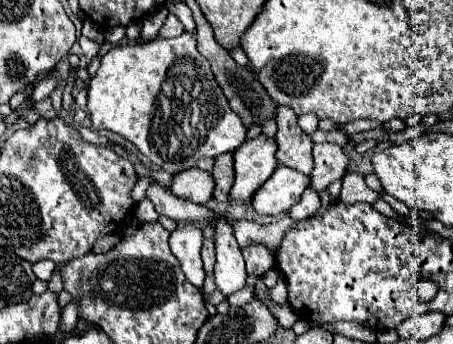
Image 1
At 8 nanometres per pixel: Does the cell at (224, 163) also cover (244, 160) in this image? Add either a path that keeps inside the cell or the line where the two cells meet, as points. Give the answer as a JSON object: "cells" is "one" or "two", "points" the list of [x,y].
{"cells":"two","points":[[230,199],[230,191],[233,187],[235,177],[233,153]]}

